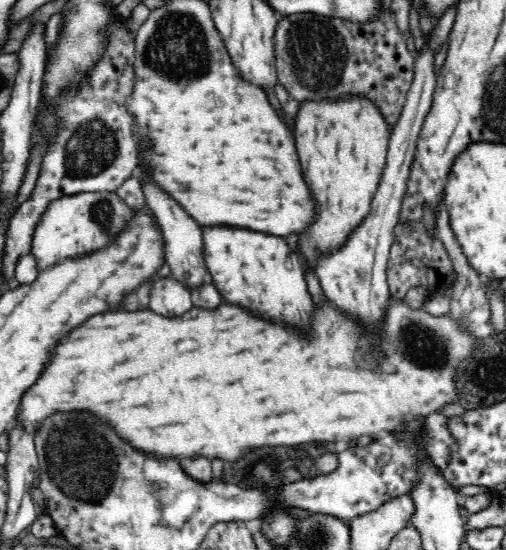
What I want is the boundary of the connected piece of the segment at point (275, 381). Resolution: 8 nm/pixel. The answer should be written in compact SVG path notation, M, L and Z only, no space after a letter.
M390 296L389 300L387 300L387 310L385 310L385 322L383 322L383 326L377 330L377 334L381 336L381 346L377 348L377 350L373 350L371 348L371 340L369 338L365 338L367 336L367 332L361 332L363 336L359 336L359 328L364 328L364 326L355 326L351 320L347 320L343 314L339 314L339 310L335 310L329 302L325 302L325 306L323 308L315 308L315 318L313 318L313 332L307 336L307 338L301 338L299 334L295 334L293 330L289 330L289 328L285 328L285 326L281 326L281 324L269 324L267 320L261 320L261 318L257 318L257 316L253 316L251 312L247 312L245 308L239 308L239 306L231 306L231 304L221 304L217 310L203 310L203 308L193 308L193 310L189 310L187 314L183 314L181 318L165 318L165 316L159 316L159 314L155 314L155 312L151 312L151 310L139 310L139 312L107 312L107 314L97 314L97 316L93 316L93 318L89 318L89 322L83 322L83 326L77 326L75 330L71 330L71 334L67 334L61 342L59 342L59 346L55 346L55 350L53 350L53 358L49 358L49 362L47 362L47 366L45 366L45 372L41 374L41 378L25 392L25 398L21 400L21 406L19 406L19 412L17 412L16 420L19 420L21 424L23 424L23 428L29 432L29 434L35 434L37 430L39 430L39 426L41 426L41 422L47 418L47 416L51 416L51 414L55 414L55 412L77 412L77 410L89 410L89 412L93 412L95 416L99 416L99 418L103 418L115 432L117 432L117 436L119 438L125 438L133 448L137 448L137 450L143 450L143 454L153 454L153 458L161 459L161 458L195 458L195 456L203 456L203 458L209 458L209 460L213 460L213 458L221 458L221 460L227 460L227 462L237 462L241 456L245 456L245 454L249 454L249 452L255 452L257 448L263 448L263 446L268 447L277 447L277 446L295 446L301 445L303 443L308 442L333 442L337 443L341 446L348 445L352 442L357 442L360 438L369 438L369 439L376 439L382 436L383 434L389 434L394 432L401 426L400 422L404 421L405 419L412 419L413 417L427 417L429 414L433 414L436 412L438 408L443 408L445 404L454 403L455 400L459 400L459 391L455 386L455 373L458 371L459 363L468 356L471 356L471 353L474 351L474 348L477 346L478 340L481 338L477 338L476 336L472 336L472 334L468 334L466 332L466 328L461 330L462 326L460 326L460 322L447 312L447 314L441 314L441 316L433 316L429 314L425 309L424 305L418 309L409 309L407 305L403 303L403 298L396 298L394 296Z

